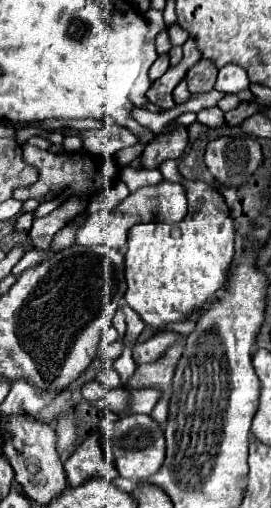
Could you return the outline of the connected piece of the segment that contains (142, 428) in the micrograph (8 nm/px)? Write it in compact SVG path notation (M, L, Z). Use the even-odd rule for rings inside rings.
M127 415L117 421L109 417L101 419L101 435L107 459L119 471L121 477L129 479L147 479L159 471L165 459L165 437L163 429L149 415Z

